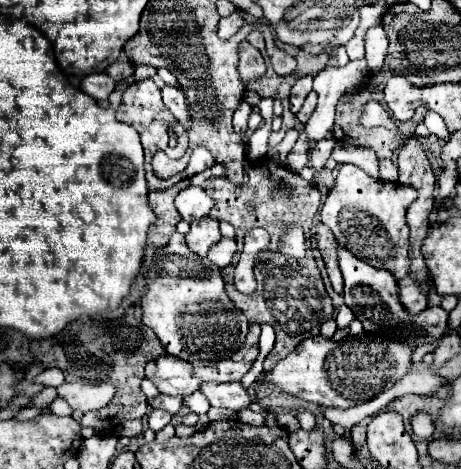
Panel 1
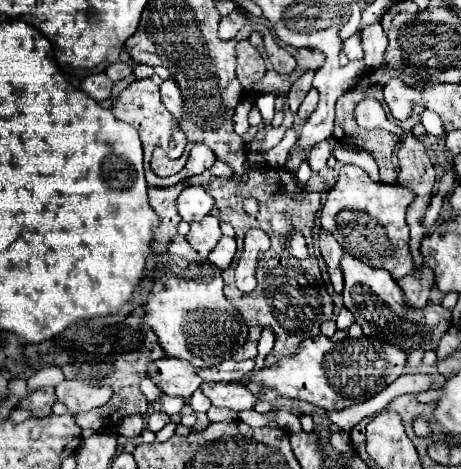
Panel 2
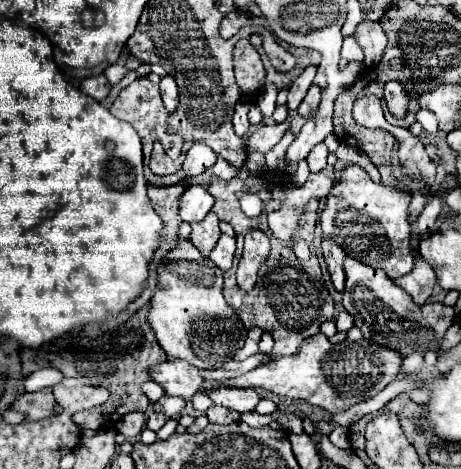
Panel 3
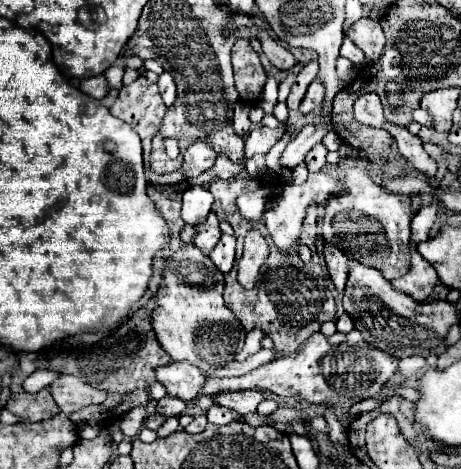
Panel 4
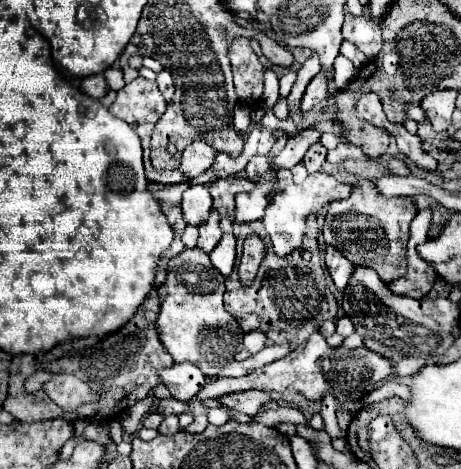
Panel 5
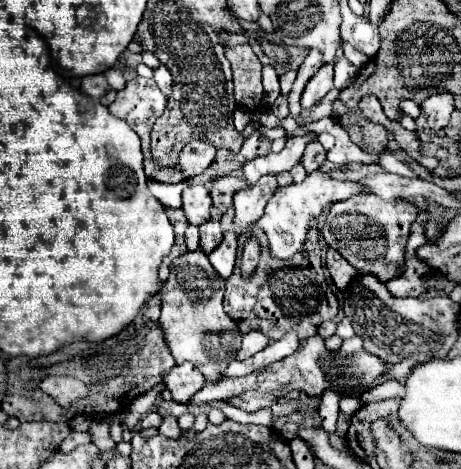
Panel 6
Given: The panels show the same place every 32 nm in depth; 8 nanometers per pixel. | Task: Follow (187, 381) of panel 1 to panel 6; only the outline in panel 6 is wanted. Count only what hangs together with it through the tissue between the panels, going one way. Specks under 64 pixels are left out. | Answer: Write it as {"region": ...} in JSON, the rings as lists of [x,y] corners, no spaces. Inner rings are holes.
{"region":[[[184,362],[182,366],[174,366],[166,376],[164,376],[166,388],[172,392],[172,398],[176,402],[186,404],[202,386],[204,386],[204,376],[196,372],[194,364]]]}

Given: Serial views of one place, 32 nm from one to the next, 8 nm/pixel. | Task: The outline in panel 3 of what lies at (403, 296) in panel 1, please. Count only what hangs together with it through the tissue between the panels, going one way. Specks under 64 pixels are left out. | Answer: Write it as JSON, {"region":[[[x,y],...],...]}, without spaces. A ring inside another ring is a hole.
{"region":[[[414,256],[412,272],[394,280],[394,284],[400,286],[406,294],[410,294],[416,304],[426,304],[426,300],[430,298],[432,288],[436,284],[436,272],[432,270],[432,266],[428,262],[424,262],[424,258]]]}

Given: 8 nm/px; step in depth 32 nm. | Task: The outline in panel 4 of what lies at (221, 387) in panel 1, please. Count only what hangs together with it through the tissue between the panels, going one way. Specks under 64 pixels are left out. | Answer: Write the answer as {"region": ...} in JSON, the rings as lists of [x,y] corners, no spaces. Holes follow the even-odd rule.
{"region":[[[240,390],[240,392],[224,392],[220,396],[214,396],[214,402],[220,406],[226,406],[230,410],[236,410],[238,414],[256,414],[258,404],[266,400],[266,394],[260,390]]]}

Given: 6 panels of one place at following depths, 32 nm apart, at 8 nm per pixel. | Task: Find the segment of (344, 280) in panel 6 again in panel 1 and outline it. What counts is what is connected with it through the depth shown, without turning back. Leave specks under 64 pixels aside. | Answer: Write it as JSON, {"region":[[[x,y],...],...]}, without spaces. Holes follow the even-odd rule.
{"region":[[[320,222],[314,228],[314,236],[318,240],[318,250],[320,250],[320,254],[322,254],[324,262],[326,262],[326,270],[328,270],[332,288],[334,288],[334,292],[342,294],[342,272],[338,268],[338,246],[336,246],[336,238]]]}

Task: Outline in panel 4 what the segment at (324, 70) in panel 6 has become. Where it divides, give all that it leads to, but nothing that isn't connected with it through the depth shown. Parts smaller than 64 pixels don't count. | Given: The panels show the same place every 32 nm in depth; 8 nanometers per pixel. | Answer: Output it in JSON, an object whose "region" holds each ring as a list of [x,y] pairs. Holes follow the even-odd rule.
{"region":[[[316,78],[316,80],[308,86],[308,92],[306,92],[306,96],[304,96],[302,104],[300,104],[300,112],[302,112],[302,114],[308,114],[308,112],[312,112],[314,108],[318,108],[322,102],[324,102],[324,84]]]}

